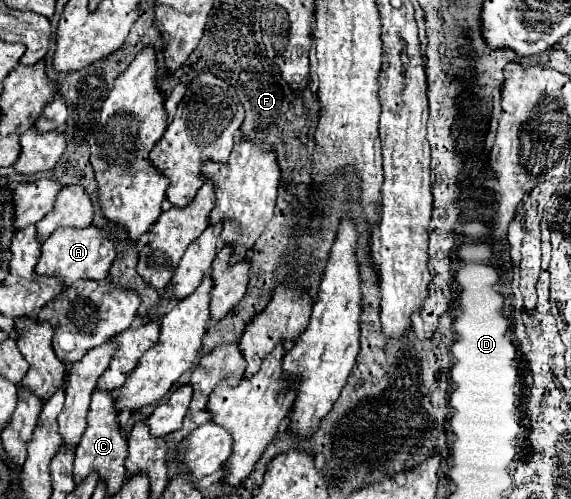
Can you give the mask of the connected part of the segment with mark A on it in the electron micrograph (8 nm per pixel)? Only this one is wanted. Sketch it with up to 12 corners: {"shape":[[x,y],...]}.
{"shape":[[58,228],[42,244],[38,276],[62,286],[104,280],[110,230]]}

